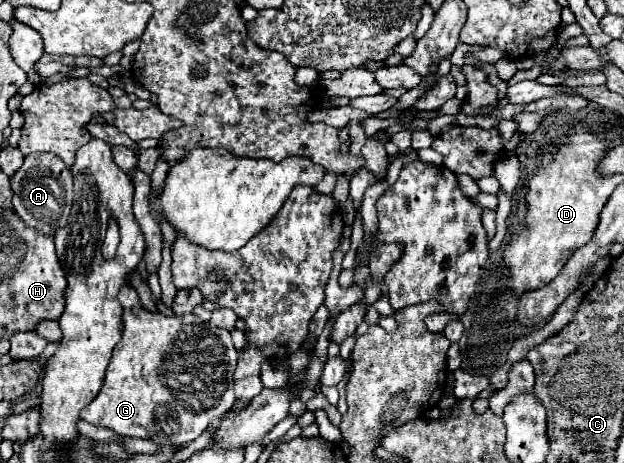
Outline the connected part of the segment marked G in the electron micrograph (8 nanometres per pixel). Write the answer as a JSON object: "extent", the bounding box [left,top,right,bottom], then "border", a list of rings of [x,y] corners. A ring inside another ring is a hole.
{"extent":[81,285,237,445],"border":[[[129,285],[119,291],[119,303],[123,309],[129,309],[123,311],[123,337],[113,349],[101,391],[81,411],[81,419],[97,427],[109,427],[119,435],[141,437],[159,445],[171,445],[173,441],[187,443],[197,439],[215,417],[221,417],[235,403],[233,371],[237,365],[237,349],[233,347],[229,331],[211,327],[195,315],[165,317],[161,313],[149,313],[141,305],[137,291]],[[185,327],[191,327],[191,341],[181,341]]]}

